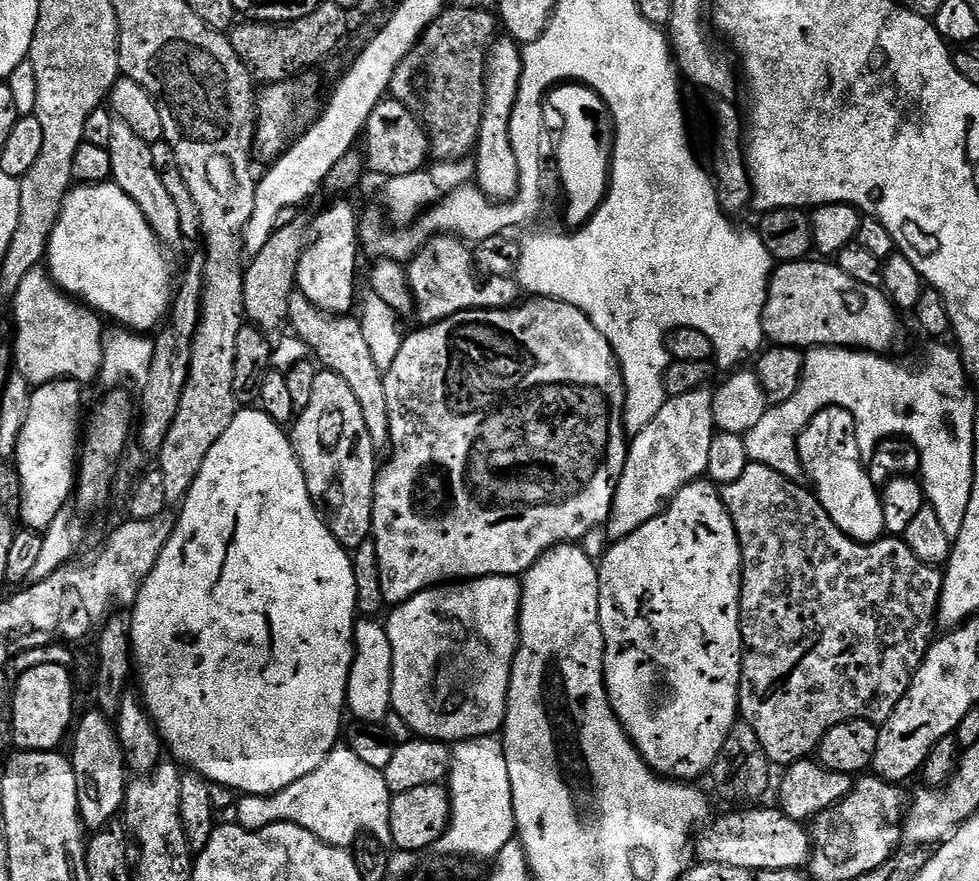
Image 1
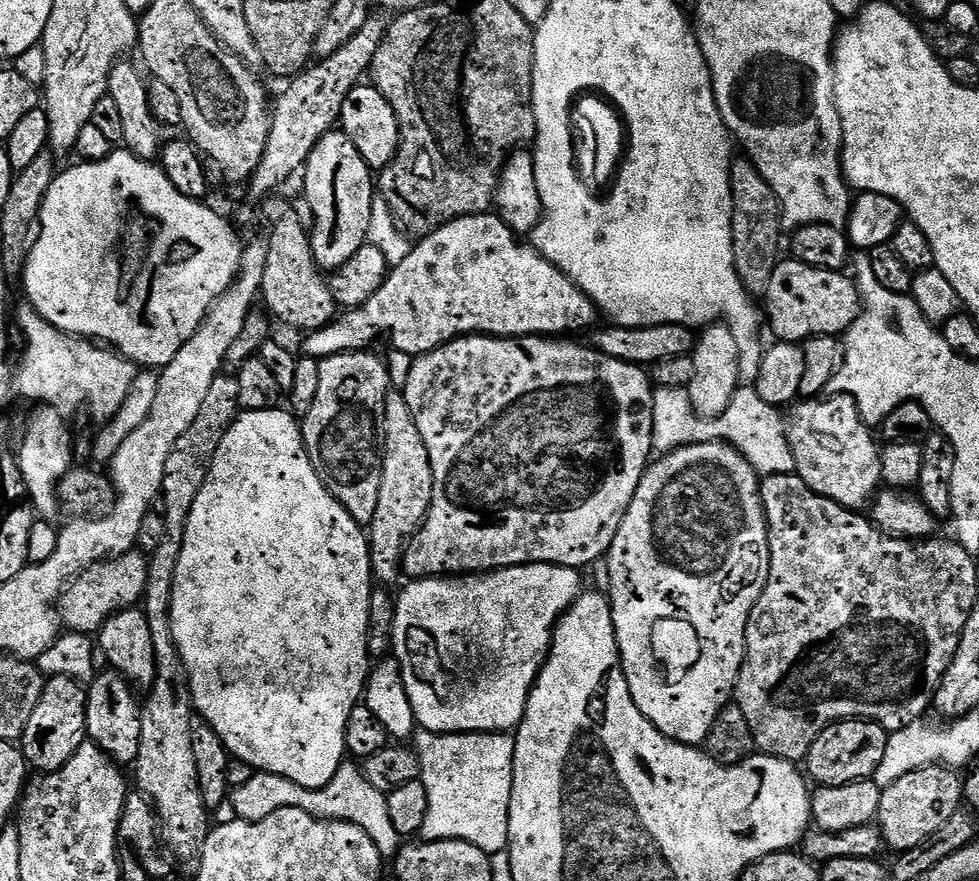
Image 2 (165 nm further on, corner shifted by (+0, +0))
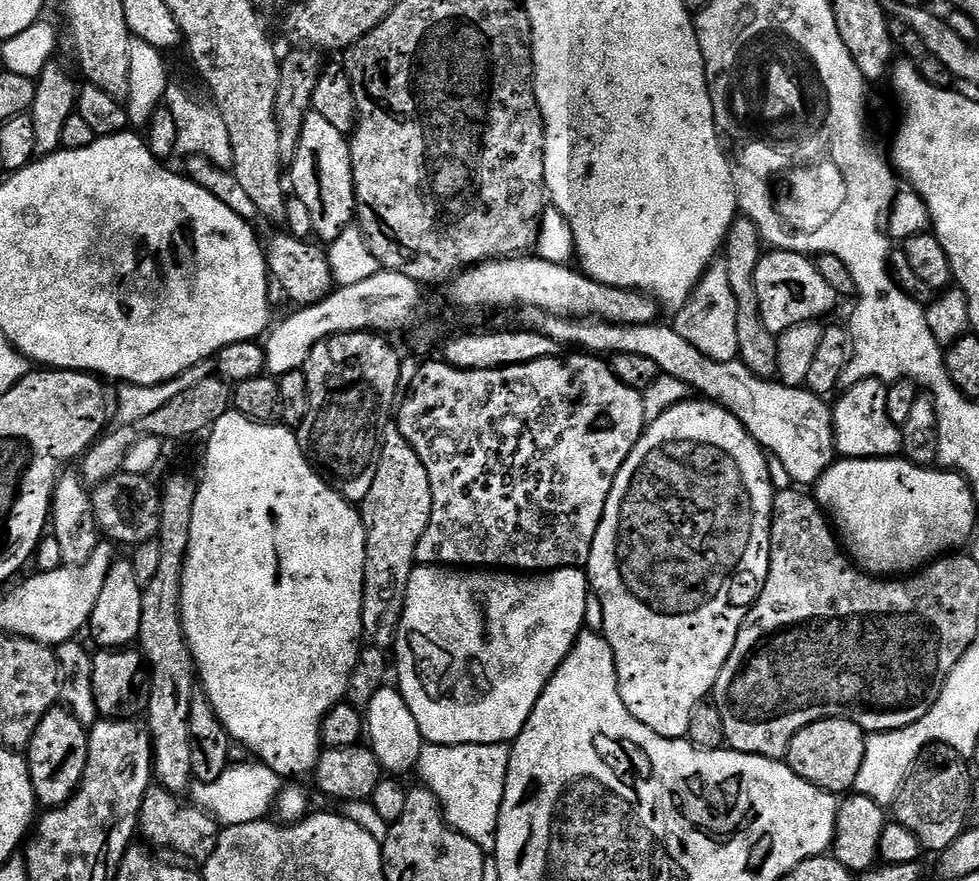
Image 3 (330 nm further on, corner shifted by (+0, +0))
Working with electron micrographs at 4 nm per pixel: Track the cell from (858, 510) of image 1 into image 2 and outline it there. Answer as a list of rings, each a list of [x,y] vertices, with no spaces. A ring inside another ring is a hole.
[[[829,395],[827,398],[808,398],[795,405],[796,413],[787,425],[788,445],[792,448],[791,463],[796,464],[795,475],[801,476],[806,486],[818,494],[838,502],[844,508],[860,510],[877,495],[881,487],[880,461],[881,449],[876,449],[877,437],[872,437],[873,429],[860,417],[854,398],[846,395]]]

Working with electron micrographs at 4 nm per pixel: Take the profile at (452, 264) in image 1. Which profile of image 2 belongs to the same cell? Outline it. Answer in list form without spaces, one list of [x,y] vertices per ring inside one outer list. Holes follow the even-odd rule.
[[[481,214],[479,216],[463,216],[454,222],[446,222],[440,228],[433,228],[432,232],[426,236],[421,236],[412,244],[410,254],[402,262],[396,264],[384,279],[383,286],[375,292],[372,298],[356,309],[349,309],[341,313],[335,320],[325,327],[307,333],[302,339],[302,350],[315,361],[321,361],[328,356],[336,356],[338,353],[361,352],[373,347],[372,344],[380,337],[390,335],[393,346],[400,352],[408,355],[408,358],[425,356],[427,352],[433,352],[444,344],[449,344],[452,340],[457,340],[459,336],[506,336],[515,338],[517,336],[547,336],[549,338],[559,337],[561,334],[576,334],[579,328],[591,329],[597,323],[598,309],[593,304],[592,299],[586,295],[562,270],[558,270],[536,251],[531,243],[522,242],[521,237],[508,228],[506,222],[496,214]]]

